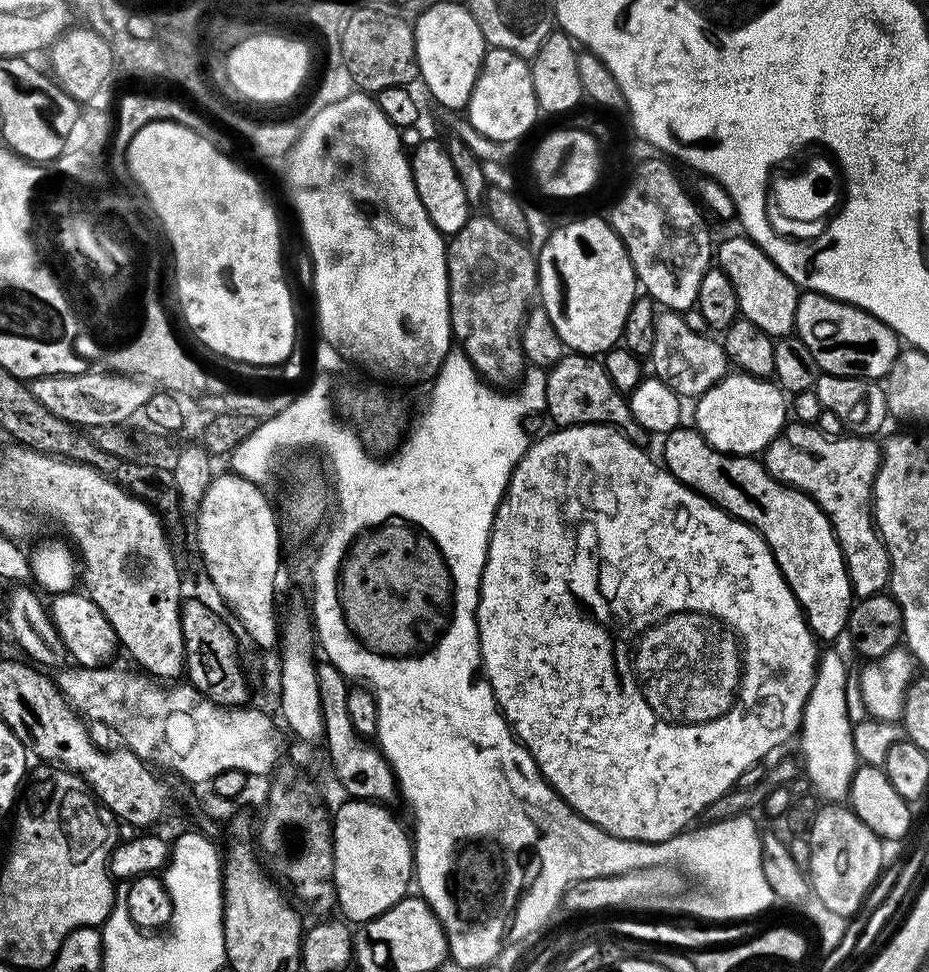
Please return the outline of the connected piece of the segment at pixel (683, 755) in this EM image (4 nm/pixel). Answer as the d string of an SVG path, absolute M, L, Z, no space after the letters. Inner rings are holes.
M577 424L575 426L560 426L549 436L544 436L540 441L529 443L528 453L525 454L508 479L508 491L501 500L496 517L492 523L492 533L488 539L488 557L484 563L484 572L480 575L480 601L476 607L476 625L480 635L480 663L482 675L492 687L492 693L496 699L496 706L504 719L508 721L508 727L516 734L517 740L524 745L524 749L532 755L538 770L544 775L548 785L560 796L561 801L572 811L577 812L583 820L590 821L603 832L616 836L620 840L637 840L643 844L661 844L663 840L669 840L671 836L677 836L685 831L693 823L692 819L699 817L712 802L722 798L728 792L736 788L736 780L750 766L767 761L767 756L775 750L779 744L784 744L788 739L795 737L801 731L801 720L804 707L810 698L811 688L815 684L818 665L818 641L808 629L808 622L804 618L804 609L796 600L796 596L790 590L786 578L780 572L776 559L768 543L755 532L746 522L736 520L728 512L724 512L716 504L712 504L704 496L700 496L693 488L687 488L678 478L668 473L667 468L656 464L644 453L645 449L639 444L630 442L615 428L606 424L589 426Z

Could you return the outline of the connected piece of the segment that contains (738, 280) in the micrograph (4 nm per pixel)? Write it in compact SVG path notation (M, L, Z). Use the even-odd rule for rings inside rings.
M737 234L719 241L714 252L715 263L730 278L736 291L739 315L749 320L766 335L779 338L789 335L796 326L796 311L801 289L748 236Z

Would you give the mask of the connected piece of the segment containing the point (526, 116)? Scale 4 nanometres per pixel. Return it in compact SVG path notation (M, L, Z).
M489 47L484 53L474 90L466 109L466 119L478 134L500 144L511 145L511 140L520 140L536 124L538 109L532 66L525 57L514 54L514 50Z

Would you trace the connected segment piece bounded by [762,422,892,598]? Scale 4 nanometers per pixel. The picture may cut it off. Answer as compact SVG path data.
M788 422L762 453L764 468L774 479L805 492L827 514L844 555L852 591L860 598L883 593L889 587L892 570L872 510L872 487L882 459L881 445L876 442L851 434L832 439L816 426Z

